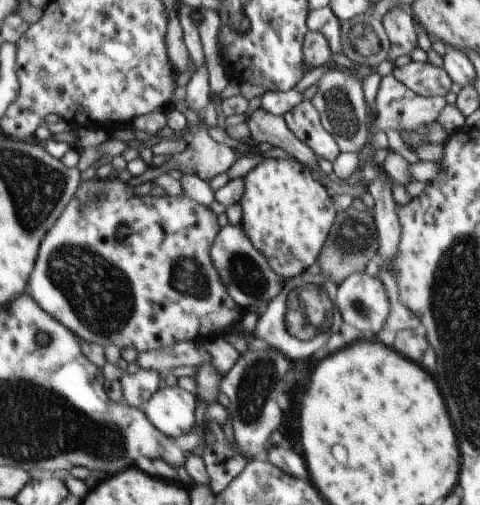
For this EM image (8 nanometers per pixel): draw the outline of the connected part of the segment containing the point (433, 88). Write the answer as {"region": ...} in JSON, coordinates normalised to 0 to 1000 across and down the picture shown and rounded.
{"region":[[[854,123],[846,131],[823,133],[817,149],[840,170],[879,192],[929,192],[940,182],[942,160],[923,135],[910,135],[892,123]]]}

